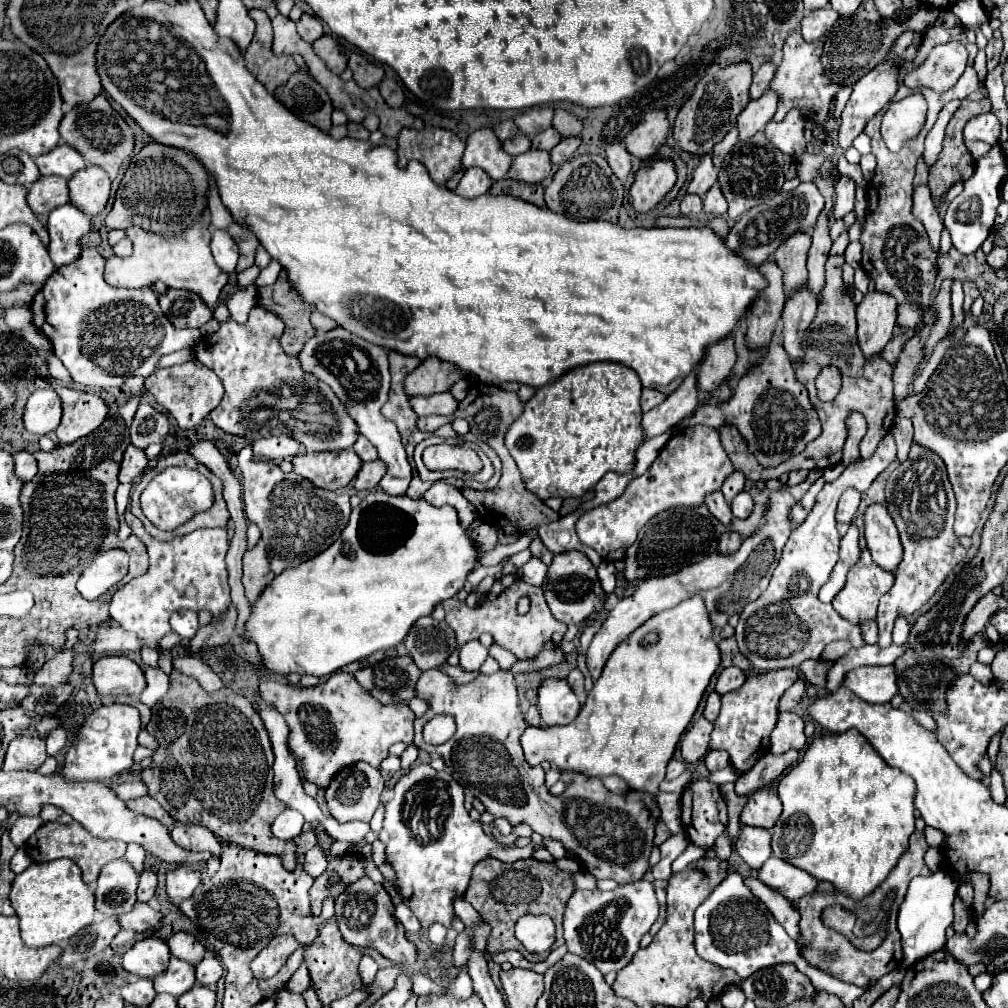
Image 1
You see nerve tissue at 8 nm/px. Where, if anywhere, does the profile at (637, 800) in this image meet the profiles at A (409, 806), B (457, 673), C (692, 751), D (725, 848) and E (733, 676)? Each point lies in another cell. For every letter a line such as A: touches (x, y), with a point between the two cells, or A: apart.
A: touches (456, 780)
B: touches (455, 680)
C: apart
D: apart
E: apart

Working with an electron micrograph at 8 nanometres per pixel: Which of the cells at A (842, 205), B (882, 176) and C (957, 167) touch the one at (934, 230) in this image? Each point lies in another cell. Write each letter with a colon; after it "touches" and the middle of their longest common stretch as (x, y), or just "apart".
A: apart
B: touches (920, 223)
C: touches (930, 192)

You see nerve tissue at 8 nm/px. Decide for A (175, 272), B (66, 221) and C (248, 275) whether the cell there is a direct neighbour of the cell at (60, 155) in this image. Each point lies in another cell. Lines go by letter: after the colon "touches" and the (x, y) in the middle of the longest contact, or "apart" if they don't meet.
A: apart
B: apart
C: apart

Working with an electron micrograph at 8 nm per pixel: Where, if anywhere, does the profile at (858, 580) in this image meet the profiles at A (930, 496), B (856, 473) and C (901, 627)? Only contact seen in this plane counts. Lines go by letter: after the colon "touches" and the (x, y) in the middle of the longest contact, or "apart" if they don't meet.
A: touches (884, 594)
B: touches (843, 616)
C: apart

